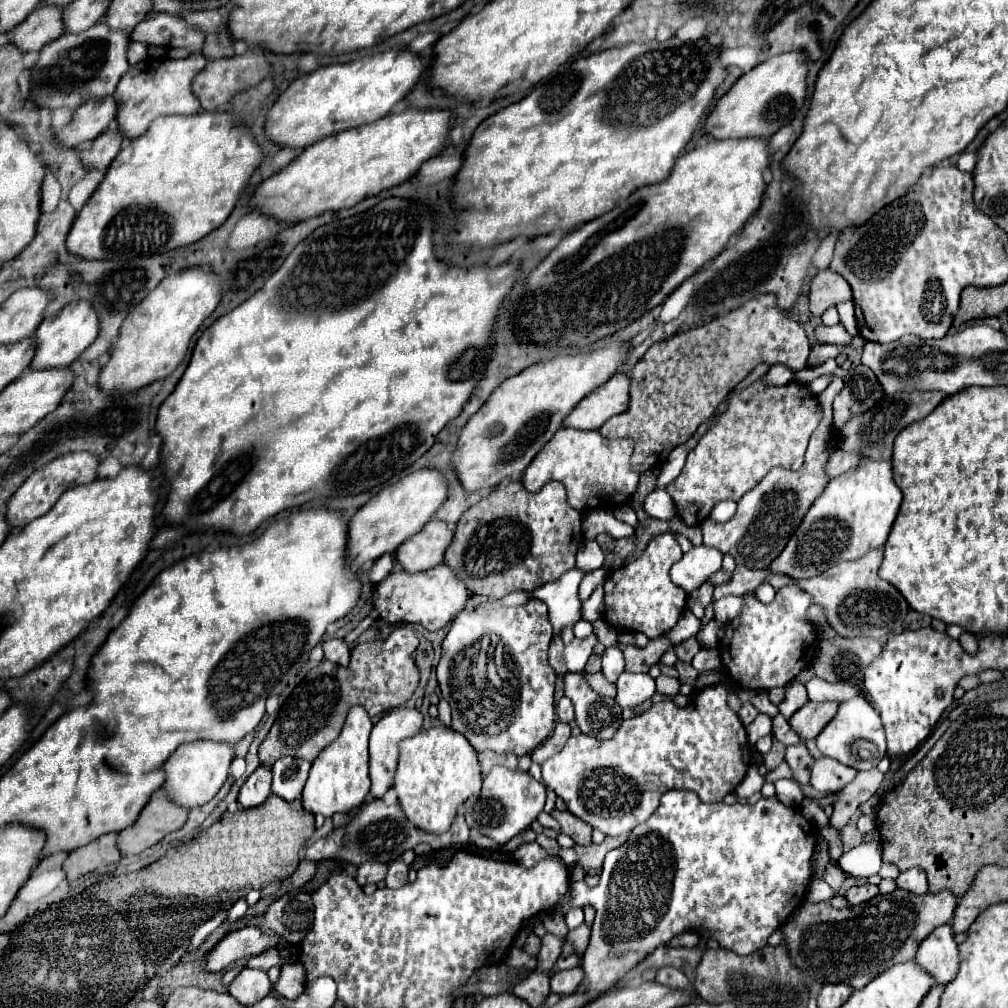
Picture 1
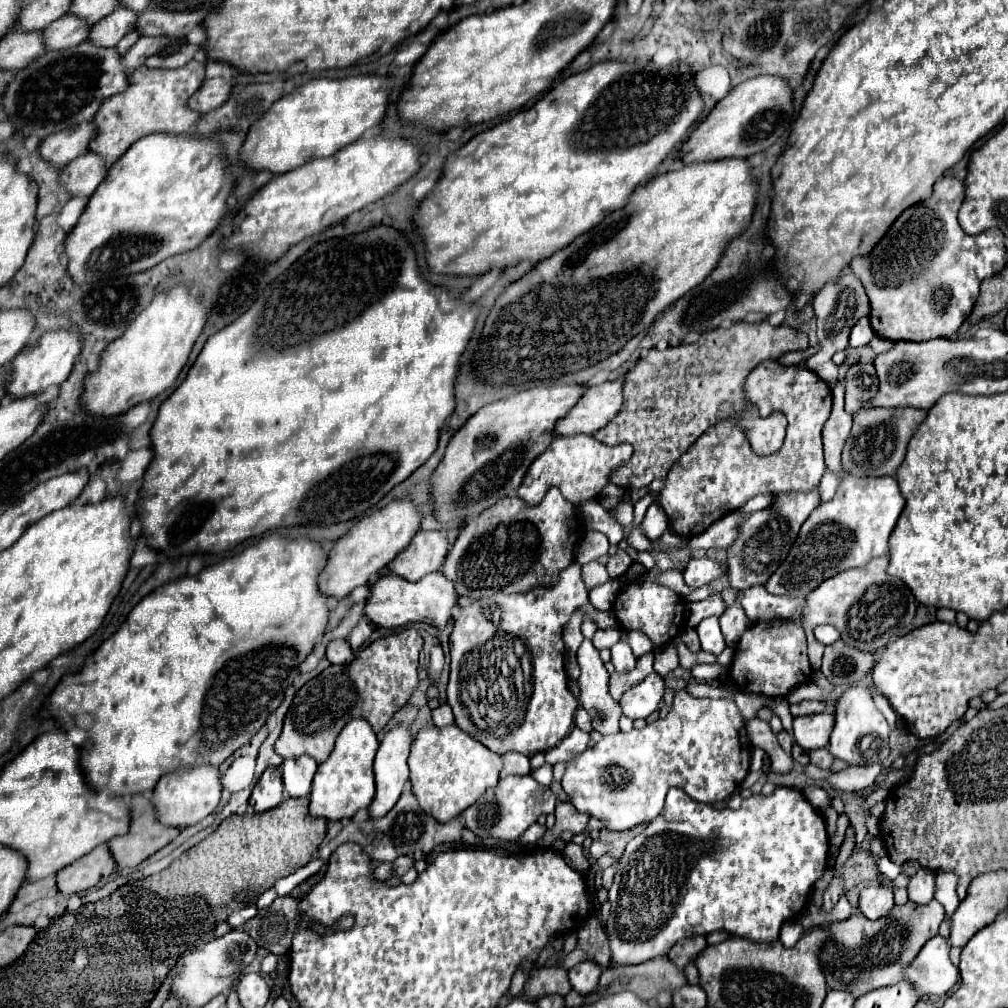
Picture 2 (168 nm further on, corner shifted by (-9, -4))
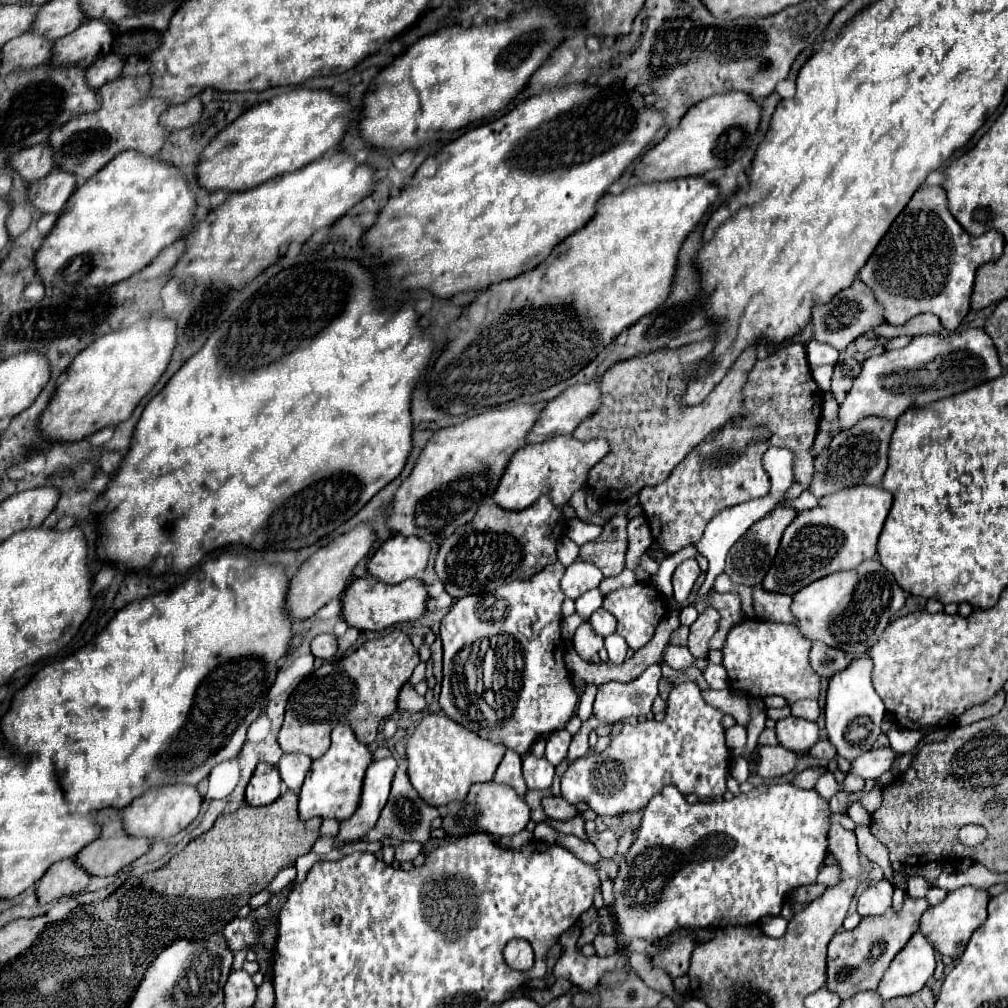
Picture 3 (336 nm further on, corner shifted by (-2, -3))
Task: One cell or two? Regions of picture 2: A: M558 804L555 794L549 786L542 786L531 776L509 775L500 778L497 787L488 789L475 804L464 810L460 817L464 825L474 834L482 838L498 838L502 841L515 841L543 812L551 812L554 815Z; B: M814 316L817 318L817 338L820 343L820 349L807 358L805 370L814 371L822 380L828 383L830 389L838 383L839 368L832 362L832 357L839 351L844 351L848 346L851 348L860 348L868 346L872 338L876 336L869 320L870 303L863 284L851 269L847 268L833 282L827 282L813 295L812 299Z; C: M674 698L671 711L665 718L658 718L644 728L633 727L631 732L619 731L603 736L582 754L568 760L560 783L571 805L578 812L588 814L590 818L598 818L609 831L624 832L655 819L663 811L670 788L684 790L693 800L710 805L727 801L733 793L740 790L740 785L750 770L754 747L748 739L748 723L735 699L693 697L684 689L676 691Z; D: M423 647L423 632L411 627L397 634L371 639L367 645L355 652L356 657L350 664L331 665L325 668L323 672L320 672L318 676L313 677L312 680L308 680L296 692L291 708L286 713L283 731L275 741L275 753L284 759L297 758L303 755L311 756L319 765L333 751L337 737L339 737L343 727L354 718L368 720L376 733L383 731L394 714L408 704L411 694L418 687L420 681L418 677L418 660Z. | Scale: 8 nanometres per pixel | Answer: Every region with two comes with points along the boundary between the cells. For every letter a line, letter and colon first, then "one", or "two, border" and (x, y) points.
A: one
B: two, border (867, 317), (861, 317), (850, 328), (848, 345)
C: one
D: one

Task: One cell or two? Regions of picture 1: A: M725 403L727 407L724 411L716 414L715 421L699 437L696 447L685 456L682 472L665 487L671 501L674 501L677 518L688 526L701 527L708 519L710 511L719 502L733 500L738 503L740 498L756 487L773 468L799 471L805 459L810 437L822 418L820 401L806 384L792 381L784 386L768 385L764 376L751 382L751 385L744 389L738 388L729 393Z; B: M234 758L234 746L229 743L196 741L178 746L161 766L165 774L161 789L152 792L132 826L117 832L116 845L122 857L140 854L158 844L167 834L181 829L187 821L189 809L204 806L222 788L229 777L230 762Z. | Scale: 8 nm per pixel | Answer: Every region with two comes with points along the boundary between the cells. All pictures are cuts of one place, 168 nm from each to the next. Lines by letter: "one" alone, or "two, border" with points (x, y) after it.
A: one
B: two, border (160, 789), (174, 804), (188, 809)

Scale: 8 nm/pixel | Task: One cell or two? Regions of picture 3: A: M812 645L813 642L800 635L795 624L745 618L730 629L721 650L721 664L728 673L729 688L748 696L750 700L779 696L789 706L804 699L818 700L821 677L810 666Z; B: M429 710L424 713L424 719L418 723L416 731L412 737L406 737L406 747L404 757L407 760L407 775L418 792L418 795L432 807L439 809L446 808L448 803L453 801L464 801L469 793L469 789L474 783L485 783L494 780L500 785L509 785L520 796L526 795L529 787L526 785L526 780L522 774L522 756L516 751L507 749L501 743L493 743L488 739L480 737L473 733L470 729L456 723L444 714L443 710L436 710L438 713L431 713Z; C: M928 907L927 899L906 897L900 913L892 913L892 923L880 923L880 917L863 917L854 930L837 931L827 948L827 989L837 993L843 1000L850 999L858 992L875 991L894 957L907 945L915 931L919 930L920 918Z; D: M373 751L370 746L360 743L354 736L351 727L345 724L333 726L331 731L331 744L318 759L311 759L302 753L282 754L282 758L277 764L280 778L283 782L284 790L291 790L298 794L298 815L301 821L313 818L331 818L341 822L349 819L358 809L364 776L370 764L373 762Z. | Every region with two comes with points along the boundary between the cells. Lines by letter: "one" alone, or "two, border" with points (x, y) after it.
A: one
B: two, border (507, 749), (497, 764), (493, 779)
C: one
D: two, border (313, 760), (309, 766), (309, 771), (303, 778), (298, 794)

